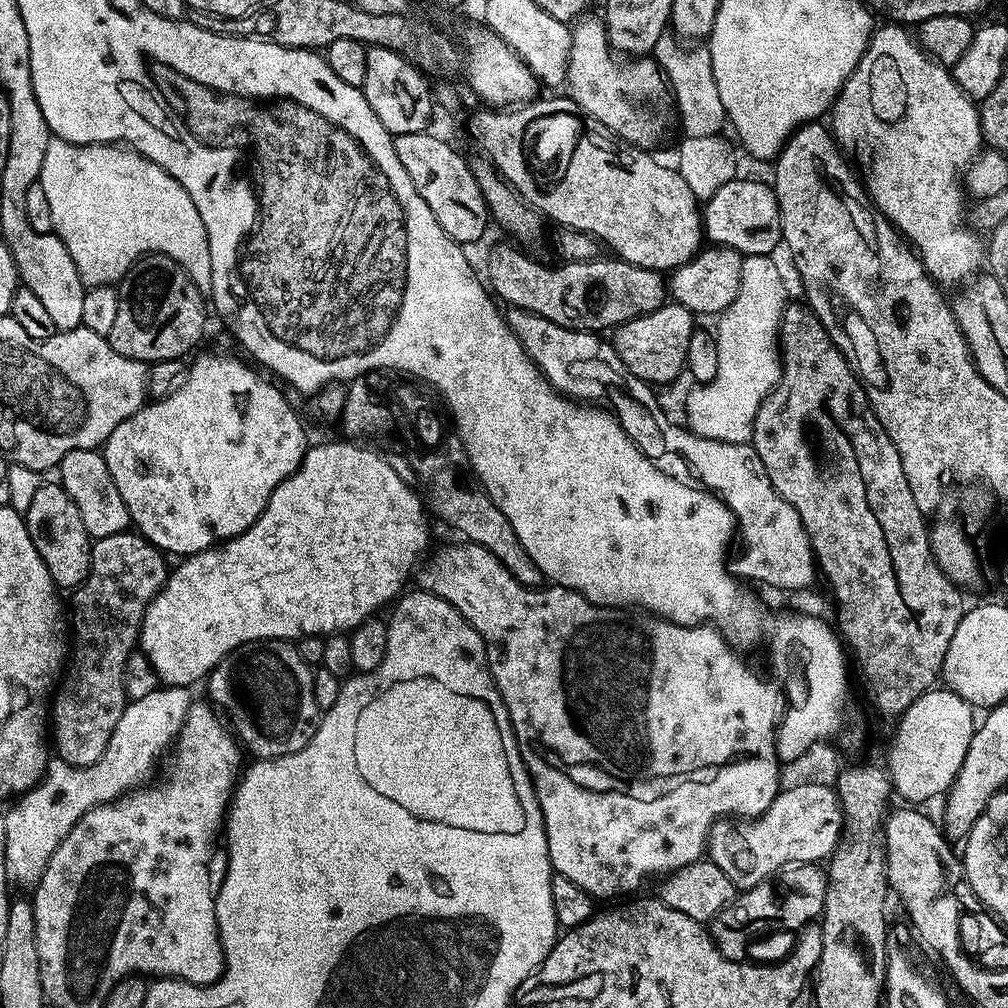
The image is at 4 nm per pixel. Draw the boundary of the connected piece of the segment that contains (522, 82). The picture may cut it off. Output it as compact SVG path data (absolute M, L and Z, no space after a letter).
M486 26L479 27L470 29L464 36L464 42L466 44L466 64L464 66L464 72L468 75L468 84L472 87L473 94L478 99L485 100L488 103L485 105L491 106L496 110L504 110L509 106L531 104L538 96L538 92L536 92L536 88L538 89L538 81L535 74L506 46L506 42L502 42L502 38L498 38L498 34L494 34Z

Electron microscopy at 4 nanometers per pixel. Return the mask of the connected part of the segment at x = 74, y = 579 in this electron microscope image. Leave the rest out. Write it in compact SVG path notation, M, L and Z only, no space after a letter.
M41 483L39 490L31 499L26 513L28 533L42 558L46 562L46 570L50 570L52 581L57 589L75 590L88 577L88 553L90 537L82 526L82 518L78 514L78 506L66 494L60 484Z

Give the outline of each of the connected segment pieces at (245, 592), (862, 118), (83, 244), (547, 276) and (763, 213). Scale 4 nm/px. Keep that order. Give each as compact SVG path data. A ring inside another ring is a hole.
M344 442L348 444L320 444L317 446L309 447L308 451L304 453L304 457L302 458L302 462L297 466L296 472L293 476L287 476L286 479L281 482L280 485L274 490L274 494L268 500L268 507L264 509L264 513L256 521L251 524L248 529L246 529L243 534L240 536L234 536L230 540L223 541L222 546L213 546L205 550L204 552L196 552L192 556L185 556L183 559L179 561L180 564L177 568L173 567L171 571L168 573L168 579L164 581L164 586L161 588L159 594L150 602L150 606L146 610L146 614L144 615L144 621L142 622L142 626L140 627L140 639L138 641L139 651L142 653L144 651L144 656L148 659L148 664L150 667L156 671L156 676L161 685L170 687L170 688L188 688L189 686L193 686L192 684L196 684L205 679L208 673L212 671L213 668L216 667L217 664L220 663L221 660L225 659L229 654L245 647L255 645L257 642L295 642L300 639L302 636L319 636L321 638L327 638L333 634L348 634L351 633L353 628L357 628L358 625L363 622L363 620L371 620L373 617L377 615L376 612L379 608L387 609L389 605L393 603L405 591L406 585L404 583L408 580L408 575L413 572L417 567L416 559L419 558L420 555L423 557L425 553L429 551L428 548L428 528L424 525L424 516L420 513L420 504L422 508L422 500L419 500L416 497L416 492L412 489L413 485L409 483L407 480L403 480L402 478L398 478L398 474L394 470L391 461L389 459L385 460L375 452L372 448L363 448L363 443L360 442Z
M895 22L883 26L873 31L852 78L832 105L830 131L841 149L860 148L860 160L868 167L862 180L875 211L911 245L925 272L937 285L963 285L981 271L980 259L984 256L981 237L966 223L966 188L962 183L968 165L982 148L980 109L958 86L951 71L928 55L907 27Z
M53 139L50 146L46 146L46 159L42 162L40 179L38 183L46 193L46 199L50 206L50 218L52 219L52 232L66 246L70 258L74 258L74 266L80 275L80 281L88 288L102 288L115 285L126 275L133 264L141 259L145 254L155 254L158 256L168 256L176 265L187 274L194 282L194 286L202 294L212 291L212 279L210 278L210 246L206 238L206 226L202 226L202 214L198 214L198 206L190 202L190 194L179 182L160 166L150 162L139 153L132 151L126 146L115 146L112 144L70 144L65 140Z
M500 244L489 254L488 280L486 276L491 295L497 301L505 300L509 309L541 316L575 332L600 334L603 328L615 329L666 303L665 277L649 268L639 268L619 258L597 258L577 264L560 262L557 268L547 268L531 260L524 253L527 251L511 247Z
M735 178L726 182L702 208L702 232L713 245L733 248L741 256L770 256L774 246L782 242L780 211L776 189L760 180Z

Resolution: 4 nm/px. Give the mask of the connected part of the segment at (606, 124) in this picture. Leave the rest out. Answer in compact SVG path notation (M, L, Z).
M592 15L581 16L570 28L572 45L568 59L567 95L575 107L577 104L586 115L593 116L600 123L597 125L601 129L611 132L613 136L628 144L635 144L637 148L656 150L656 147L667 138L668 131L674 128L674 101L668 82L664 79L664 71L652 58L632 58L624 62L628 64L619 64L608 43L608 31L604 29L603 19L599 15Z

